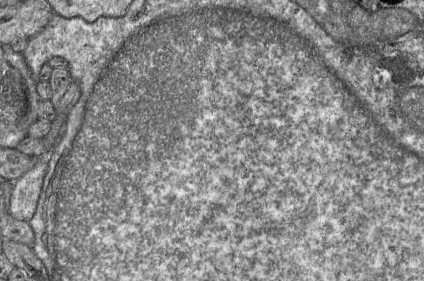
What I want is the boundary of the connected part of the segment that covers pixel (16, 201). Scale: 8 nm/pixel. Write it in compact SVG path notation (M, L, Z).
M45 152L33 168L15 181L8 207L8 213L15 219L28 222L35 214L49 159L49 153Z

